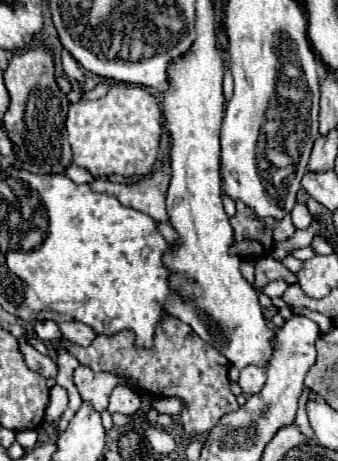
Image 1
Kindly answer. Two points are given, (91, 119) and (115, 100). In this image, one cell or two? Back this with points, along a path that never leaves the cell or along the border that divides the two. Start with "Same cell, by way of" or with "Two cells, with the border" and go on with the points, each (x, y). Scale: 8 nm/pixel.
Same cell, by way of (104, 111)

